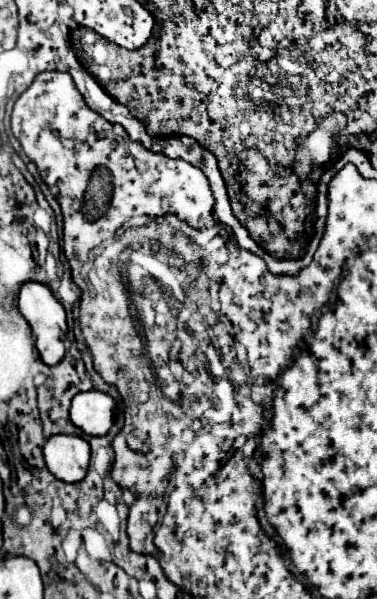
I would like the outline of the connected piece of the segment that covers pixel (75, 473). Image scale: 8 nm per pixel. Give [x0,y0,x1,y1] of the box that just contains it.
[43,434,89,482]

